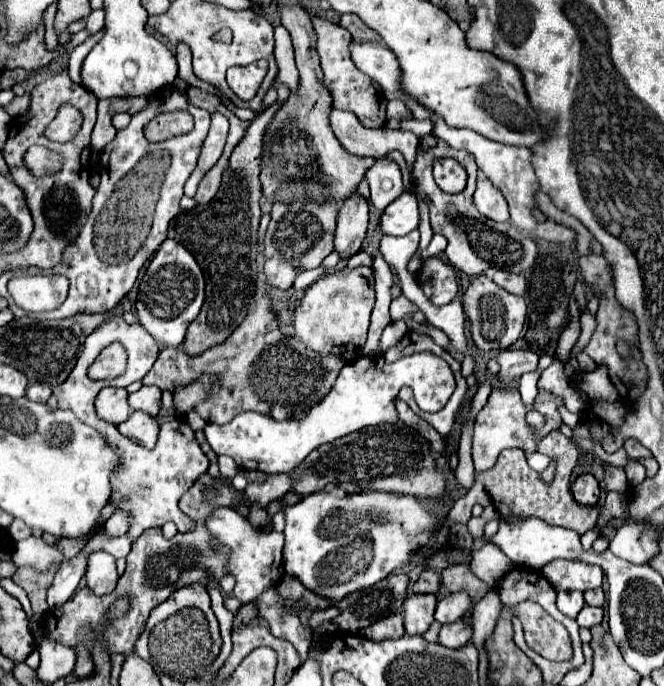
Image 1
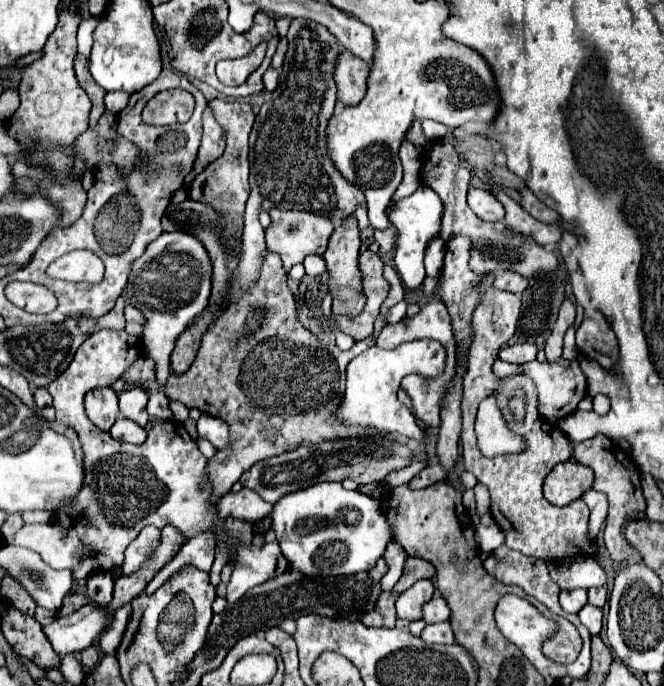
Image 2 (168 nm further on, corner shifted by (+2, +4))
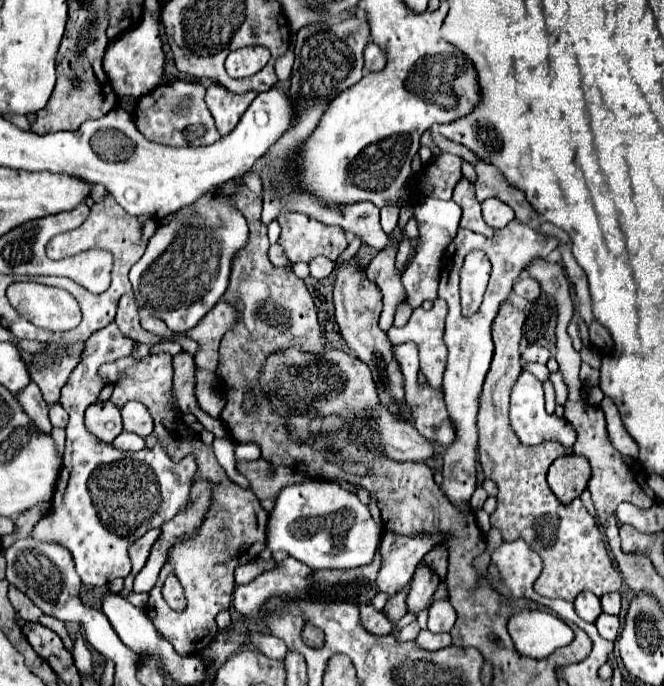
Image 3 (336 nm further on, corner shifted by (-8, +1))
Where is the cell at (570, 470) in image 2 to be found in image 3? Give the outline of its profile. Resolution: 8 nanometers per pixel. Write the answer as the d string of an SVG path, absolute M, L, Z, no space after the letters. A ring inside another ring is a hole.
M567 454L549 468L547 482L561 504L569 504L581 496L591 478L591 466L583 456Z

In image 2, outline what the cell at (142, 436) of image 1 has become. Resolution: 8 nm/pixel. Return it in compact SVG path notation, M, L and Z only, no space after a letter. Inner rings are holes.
M117 419L115 425L111 427L109 435L113 435L113 439L125 441L125 443L133 443L133 445L141 445L147 439L145 429L139 427L137 423L129 421L129 419Z

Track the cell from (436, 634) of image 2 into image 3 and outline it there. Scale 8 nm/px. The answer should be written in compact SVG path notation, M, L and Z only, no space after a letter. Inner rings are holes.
M421 630L419 638L415 640L423 650L441 650L451 646L451 634L441 632L441 634L433 634L429 630Z

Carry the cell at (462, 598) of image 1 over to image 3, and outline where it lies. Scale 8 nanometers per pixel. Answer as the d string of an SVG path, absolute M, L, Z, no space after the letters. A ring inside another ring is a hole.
M447 598L435 600L429 608L429 630L431 632L449 632L457 620L457 614Z

